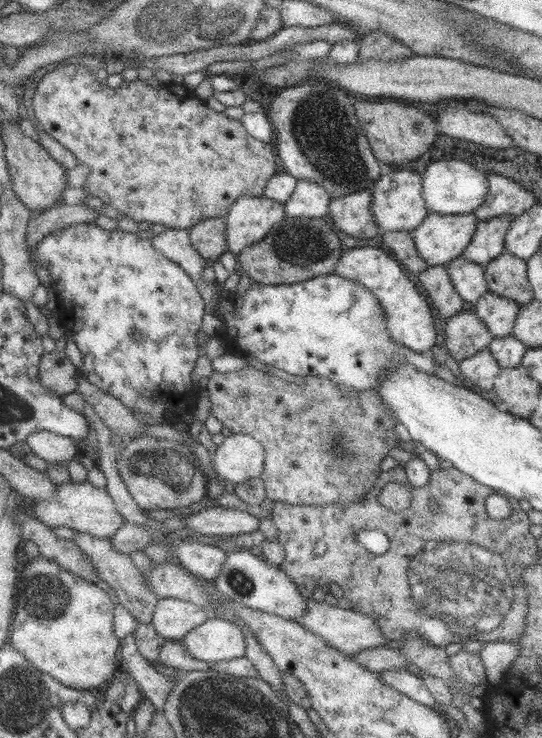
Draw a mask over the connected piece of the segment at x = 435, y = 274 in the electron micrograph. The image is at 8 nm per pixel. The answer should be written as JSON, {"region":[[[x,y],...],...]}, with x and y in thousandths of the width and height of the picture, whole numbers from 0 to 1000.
{"region":[[[823,359],[786,363],[771,371],[771,382],[786,393],[801,420],[812,425],[812,432],[825,435],[852,423],[856,407],[838,393]]]}

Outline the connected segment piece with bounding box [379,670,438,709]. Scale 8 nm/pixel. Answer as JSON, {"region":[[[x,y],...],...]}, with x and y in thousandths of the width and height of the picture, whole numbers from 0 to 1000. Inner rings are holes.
{"region":[[[716,908],[701,912],[699,919],[707,927],[727,932],[727,936],[753,943],[758,949],[797,961],[808,959],[808,953],[786,934],[782,924],[771,916],[758,913],[756,909]]]}

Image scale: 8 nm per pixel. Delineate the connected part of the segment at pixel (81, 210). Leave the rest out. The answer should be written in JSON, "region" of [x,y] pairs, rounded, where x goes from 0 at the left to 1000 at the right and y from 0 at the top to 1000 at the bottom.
{"region":[[[114,278],[113,280],[85,283],[68,295],[57,295],[48,314],[52,337],[63,341],[68,331],[98,314],[107,314],[125,306],[140,304],[170,304],[181,293],[188,293],[188,285],[162,283],[155,278]]]}

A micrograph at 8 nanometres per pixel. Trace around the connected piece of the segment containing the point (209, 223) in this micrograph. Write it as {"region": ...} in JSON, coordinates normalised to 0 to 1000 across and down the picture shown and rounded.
{"region":[[[389,294],[351,309],[349,322],[360,341],[378,352],[400,354],[419,341],[415,308],[413,294]]]}

